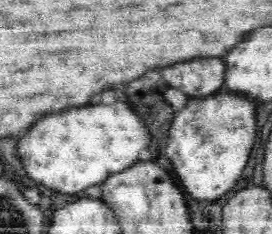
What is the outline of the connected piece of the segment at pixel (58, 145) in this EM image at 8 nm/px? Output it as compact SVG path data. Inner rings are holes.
M124 102L116 104L98 104L98 106L82 106L82 108L68 108L64 112L54 112L38 120L30 132L18 142L18 154L24 164L28 178L40 182L52 190L62 194L74 194L88 186L104 182L114 172L126 170L138 158L140 151L144 150L150 142L150 134L144 121L140 119L135 110L130 110Z

